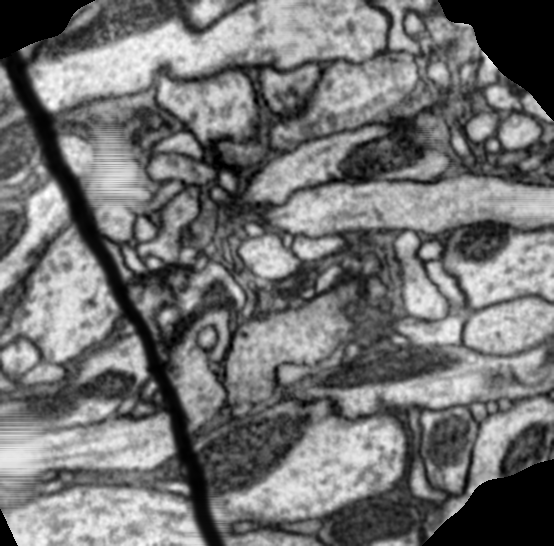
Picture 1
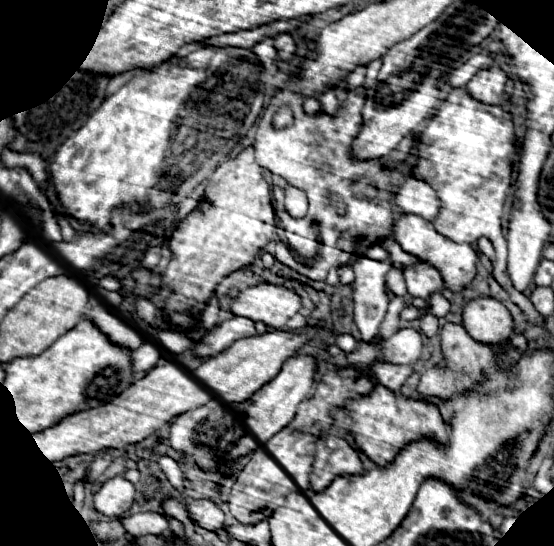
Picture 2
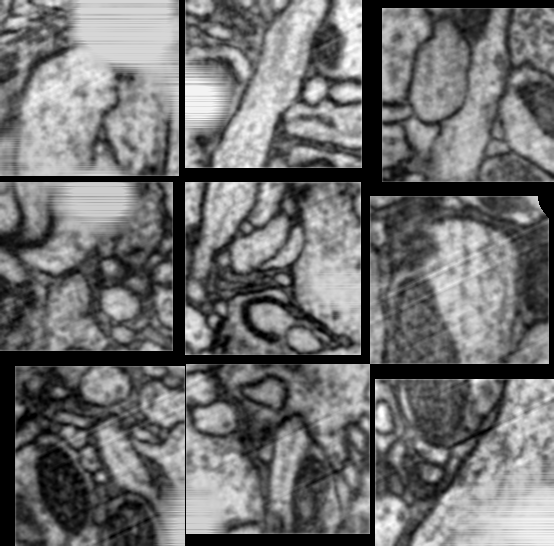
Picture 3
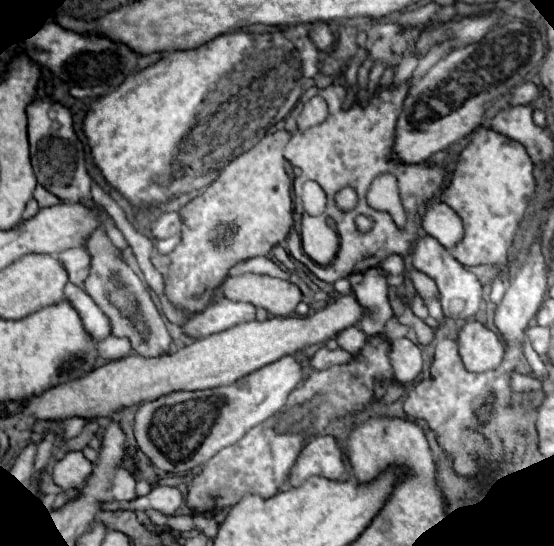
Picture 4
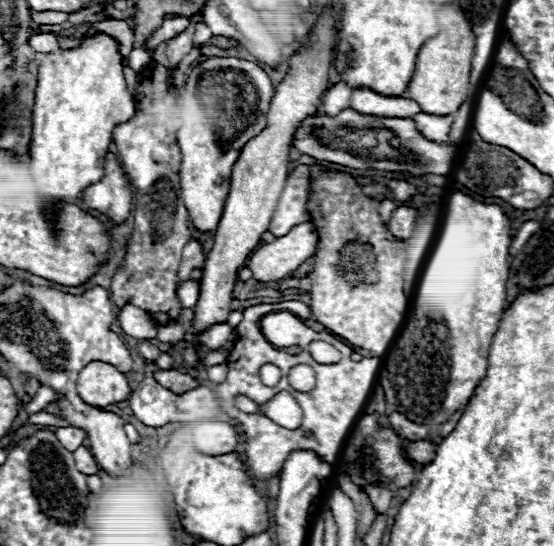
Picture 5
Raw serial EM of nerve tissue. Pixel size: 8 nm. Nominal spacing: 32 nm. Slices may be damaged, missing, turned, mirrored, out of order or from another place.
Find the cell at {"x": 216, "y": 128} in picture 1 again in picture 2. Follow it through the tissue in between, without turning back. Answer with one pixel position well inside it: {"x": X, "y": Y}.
{"x": 382, "y": 422}

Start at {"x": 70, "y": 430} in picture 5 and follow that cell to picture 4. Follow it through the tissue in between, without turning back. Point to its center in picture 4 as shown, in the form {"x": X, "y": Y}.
{"x": 539, "y": 336}

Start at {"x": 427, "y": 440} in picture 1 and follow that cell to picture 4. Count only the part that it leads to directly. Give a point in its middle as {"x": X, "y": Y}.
{"x": 60, "y": 165}

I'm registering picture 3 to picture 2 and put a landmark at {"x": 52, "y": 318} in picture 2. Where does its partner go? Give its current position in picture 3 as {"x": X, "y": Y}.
{"x": 430, "y": 86}

